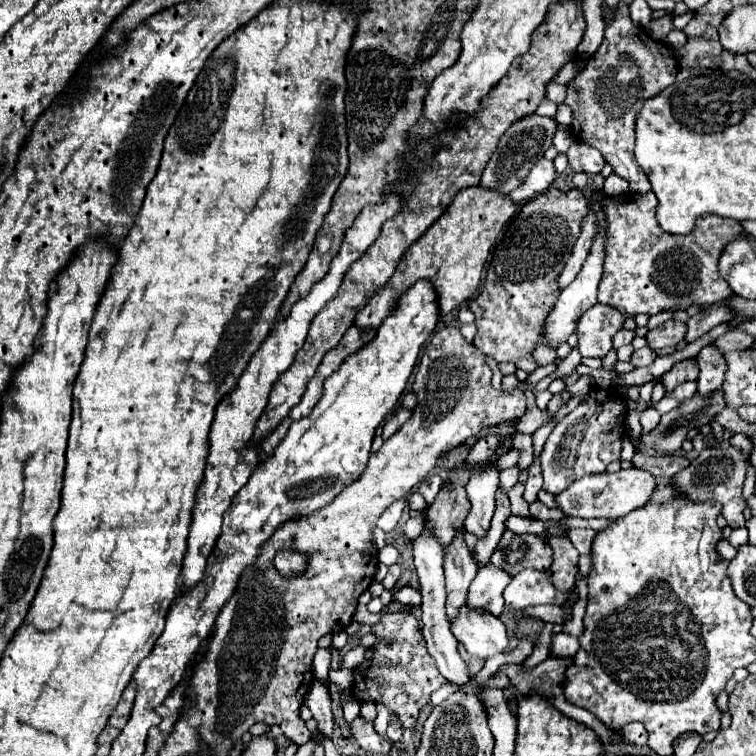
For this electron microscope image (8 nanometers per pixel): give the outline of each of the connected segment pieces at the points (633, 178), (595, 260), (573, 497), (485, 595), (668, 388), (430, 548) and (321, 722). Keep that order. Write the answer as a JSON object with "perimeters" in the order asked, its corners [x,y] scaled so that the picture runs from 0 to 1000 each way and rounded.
{"perimeters":[[[[821,1],[816,7],[816,15],[811,17],[811,22],[808,25],[798,22],[798,28],[800,28],[800,49],[798,49],[795,62],[776,78],[766,78],[766,75],[761,78],[761,83],[766,86],[766,94],[750,110],[747,139],[753,139],[758,147],[755,171],[763,181],[763,187],[776,189],[779,194],[787,194],[798,205],[800,216],[806,216],[811,221],[813,231],[829,237],[837,255],[856,255],[856,253],[861,253],[861,242],[858,242],[856,231],[851,229],[851,224],[840,216],[840,208],[837,208],[840,157],[856,131],[872,126],[872,120],[882,118],[893,107],[893,99],[898,94],[896,78],[885,60],[866,54],[864,49],[858,49],[858,44],[853,44],[853,38],[835,30],[829,4]]],[[[798,261],[792,269],[787,269],[787,271],[782,274],[782,279],[784,279],[787,287],[790,287],[790,308],[787,308],[787,313],[784,313],[779,337],[776,337],[776,343],[774,343],[769,358],[763,361],[761,372],[758,372],[755,377],[750,377],[750,380],[742,385],[742,390],[739,390],[734,406],[729,409],[729,414],[726,414],[724,422],[721,422],[721,430],[718,430],[718,438],[716,438],[716,448],[713,448],[713,454],[710,454],[708,464],[705,464],[705,475],[708,475],[708,480],[710,480],[713,485],[737,478],[737,459],[739,459],[742,454],[747,454],[747,451],[753,448],[753,443],[761,438],[761,433],[763,433],[763,430],[761,430],[763,419],[771,417],[771,411],[776,411],[776,406],[784,406],[784,403],[790,401],[790,377],[792,377],[795,364],[798,364],[798,343],[800,343],[798,337],[800,337],[800,327],[803,327],[803,284],[800,284],[800,279],[798,279],[798,271],[800,271],[800,261]]],[[[832,618],[832,620],[821,620],[816,626],[808,626],[808,628],[806,626],[776,628],[766,636],[755,639],[755,644],[750,644],[750,649],[739,652],[734,660],[737,660],[739,673],[745,673],[753,684],[819,687],[819,684],[856,668],[866,644],[869,644],[869,634],[858,623]]],[[[649,747],[634,750],[634,758],[620,776],[618,803],[626,808],[644,808],[644,811],[660,816],[665,811],[665,787],[663,784],[673,769],[676,769],[676,763],[657,750],[649,750]]],[[[898,478],[893,480],[877,499],[874,499],[874,507],[880,512],[880,520],[888,520],[896,509],[906,507],[906,504],[922,504],[922,480],[919,478]]],[[[560,702],[560,708],[549,716],[546,721],[546,737],[549,737],[549,753],[552,753],[552,763],[557,771],[557,787],[560,787],[560,798],[557,798],[557,835],[560,843],[565,848],[565,861],[567,866],[575,872],[581,890],[591,898],[591,901],[602,901],[607,906],[620,901],[620,888],[618,888],[618,877],[607,869],[604,864],[604,845],[602,840],[597,840],[597,827],[591,821],[589,813],[589,761],[586,761],[586,726],[581,724],[581,718],[575,716],[575,710],[570,710],[567,705]]],[[[419,898],[411,906],[411,914],[403,922],[406,935],[414,943],[414,951],[419,954],[419,970],[422,975],[414,975],[411,980],[417,985],[425,985],[427,978],[440,975],[440,946],[438,946],[438,925],[430,903],[422,903]]]]}

